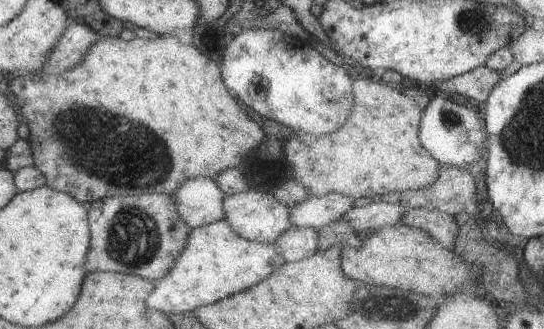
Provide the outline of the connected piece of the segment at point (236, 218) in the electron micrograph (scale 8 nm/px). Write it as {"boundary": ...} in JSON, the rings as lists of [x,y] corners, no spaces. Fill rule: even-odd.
{"boundary":[[[253,189],[223,196],[222,209],[234,233],[251,242],[272,244],[284,230],[294,226],[289,220],[289,209],[280,200]]]}

